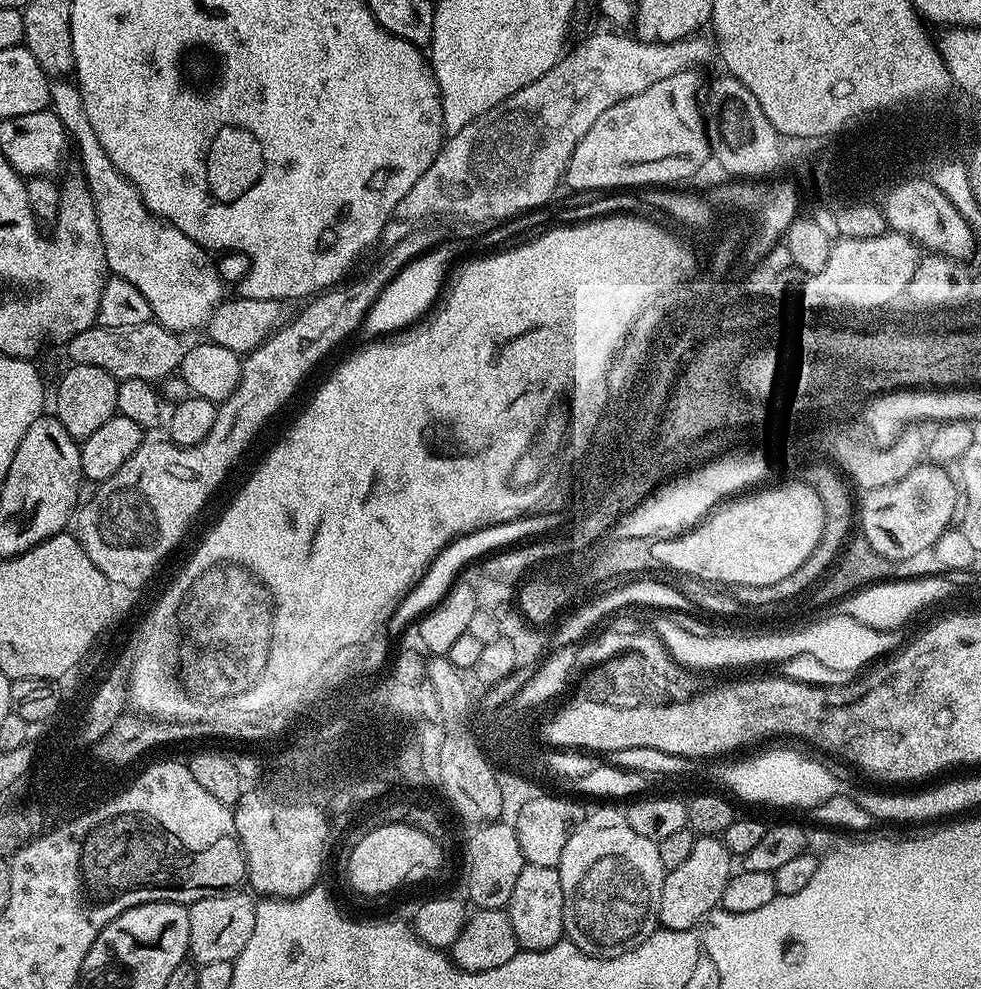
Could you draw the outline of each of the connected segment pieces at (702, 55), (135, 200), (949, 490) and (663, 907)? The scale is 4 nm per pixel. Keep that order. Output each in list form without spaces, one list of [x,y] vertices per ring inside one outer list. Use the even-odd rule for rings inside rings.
[[[608,31],[612,32],[596,32],[593,36],[586,37],[577,48],[569,47],[560,57],[560,61],[550,70],[546,70],[546,74],[542,74],[542,78],[538,78],[538,82],[530,82],[530,86],[522,86],[522,90],[510,94],[510,98],[498,102],[498,106],[486,110],[486,114],[482,114],[474,122],[470,122],[470,126],[462,126],[462,130],[451,133],[441,143],[440,152],[434,158],[434,162],[430,162],[426,174],[422,174],[422,178],[418,178],[418,182],[414,182],[414,186],[410,186],[410,194],[406,194],[406,198],[402,198],[402,202],[398,202],[398,206],[394,206],[392,217],[386,222],[386,226],[380,235],[379,247],[385,249],[398,246],[398,242],[402,238],[406,238],[408,232],[425,222],[435,221],[432,220],[435,216],[441,216],[444,220],[465,220],[468,224],[485,223],[484,225],[487,225],[489,222],[504,222],[509,218],[542,209],[540,207],[555,194],[556,187],[561,187],[564,171],[568,168],[568,163],[578,146],[578,142],[582,142],[582,138],[586,138],[586,130],[590,130],[590,126],[594,126],[594,122],[598,122],[601,114],[606,114],[606,110],[610,110],[610,106],[618,106],[618,102],[622,102],[626,98],[634,98],[634,94],[642,94],[642,90],[650,90],[650,86],[654,86],[654,82],[662,82],[662,78],[670,78],[670,74],[697,69],[700,66],[698,64],[704,64],[711,56],[714,56],[713,41],[711,39],[708,41],[704,34],[687,36],[685,40],[675,40],[669,44],[646,44],[631,35],[628,35],[629,37],[619,36],[616,33],[619,31]]]
[[[64,78],[53,79],[48,98],[50,111],[60,119],[65,133],[71,139],[73,136],[80,147],[80,164],[84,167],[82,175],[94,202],[109,273],[121,276],[130,282],[130,286],[138,286],[138,294],[150,302],[155,323],[177,334],[192,332],[195,328],[203,329],[210,314],[226,296],[220,272],[212,265],[213,257],[201,244],[194,243],[189,236],[182,234],[182,230],[144,207],[140,193],[108,161],[108,156],[97,142],[84,113],[80,89],[75,83]]]
[[[927,462],[912,470],[906,478],[894,485],[882,486],[881,489],[865,491],[864,505],[858,508],[858,528],[870,546],[878,550],[886,558],[901,562],[912,554],[918,554],[927,548],[932,548],[944,532],[947,532],[952,523],[952,515],[956,512],[956,484],[948,473],[947,467],[935,462]]]
[[[701,836],[694,842],[694,850],[674,870],[664,877],[662,902],[660,903],[660,922],[670,930],[688,930],[696,927],[709,912],[717,911],[722,890],[734,871],[734,857],[724,845],[723,839],[715,836]]]

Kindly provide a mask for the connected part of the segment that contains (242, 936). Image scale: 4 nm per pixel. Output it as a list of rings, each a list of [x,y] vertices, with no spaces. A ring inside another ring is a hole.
[[[229,890],[205,894],[201,900],[187,905],[190,918],[190,942],[188,951],[197,965],[206,962],[233,962],[246,950],[250,934],[254,934],[256,904],[244,893],[244,890]]]

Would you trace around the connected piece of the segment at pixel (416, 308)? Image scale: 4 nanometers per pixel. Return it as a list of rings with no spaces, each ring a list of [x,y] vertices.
[[[460,238],[447,240],[442,240],[423,255],[413,259],[383,288],[374,306],[364,316],[362,330],[368,337],[378,338],[411,327],[431,309],[443,291],[448,271],[453,267],[452,262],[460,255],[463,257],[468,248]]]

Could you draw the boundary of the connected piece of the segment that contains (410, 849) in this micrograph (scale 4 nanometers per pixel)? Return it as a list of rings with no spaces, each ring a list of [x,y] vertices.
[[[410,822],[377,823],[372,836],[364,838],[353,853],[346,857],[348,880],[356,892],[364,896],[380,896],[403,886],[407,880],[420,880],[440,868],[442,844],[420,831]]]

